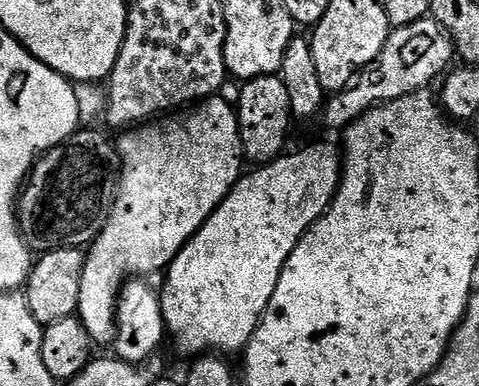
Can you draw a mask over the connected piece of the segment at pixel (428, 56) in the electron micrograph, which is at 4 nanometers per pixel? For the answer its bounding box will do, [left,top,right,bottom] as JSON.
[322,18,454,130]

